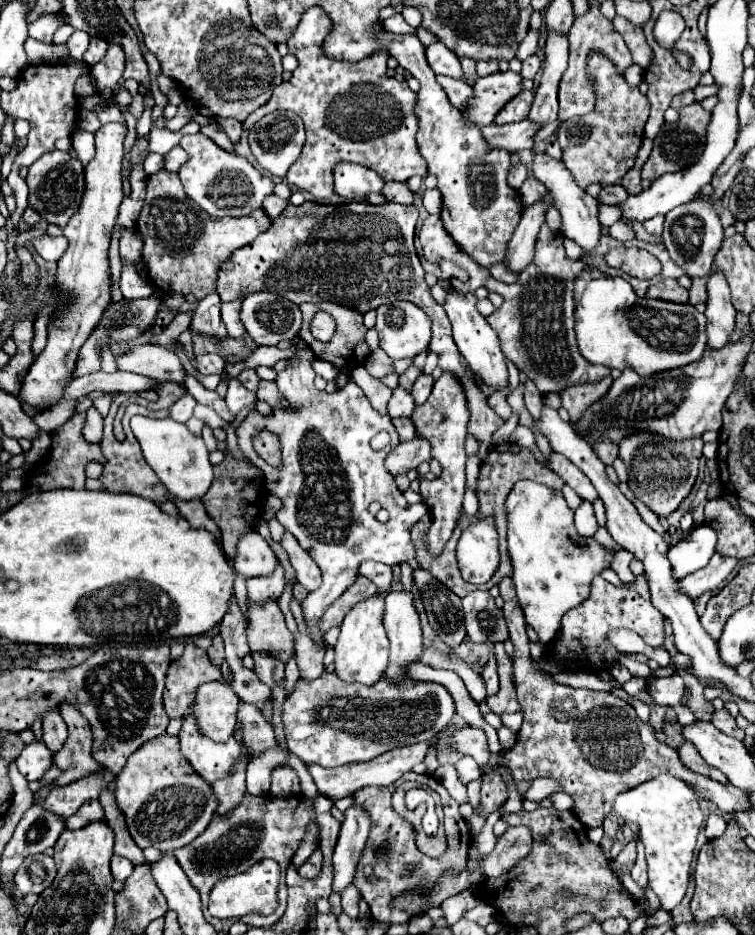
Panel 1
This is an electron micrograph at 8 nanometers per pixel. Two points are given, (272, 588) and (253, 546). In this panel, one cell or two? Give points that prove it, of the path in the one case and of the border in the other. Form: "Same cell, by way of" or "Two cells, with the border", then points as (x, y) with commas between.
Two cells, with the border (246, 579), (268, 576), (269, 574), (273, 573), (273, 570), (277, 569), (277, 566), (280, 565)

